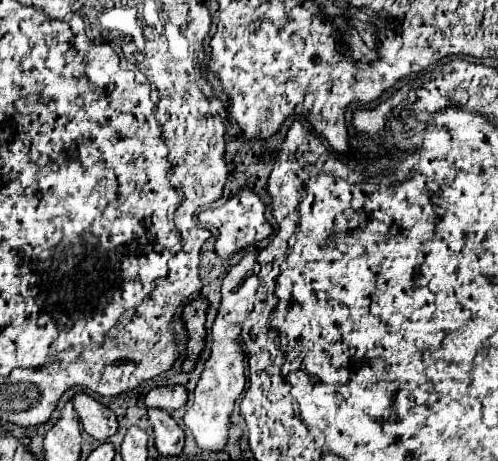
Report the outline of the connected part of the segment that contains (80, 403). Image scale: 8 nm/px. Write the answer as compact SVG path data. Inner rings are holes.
M76 392L74 398L72 398L72 404L74 404L74 410L78 414L78 420L80 420L82 428L92 438L104 442L106 438L116 434L116 430L118 430L116 414L108 406L94 400L86 392Z

